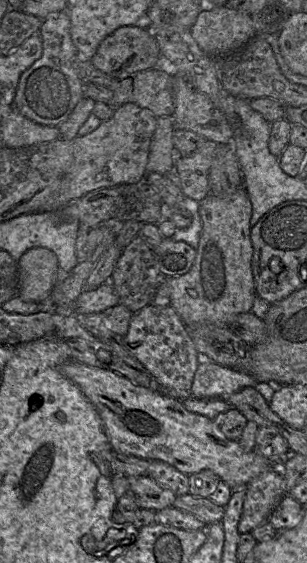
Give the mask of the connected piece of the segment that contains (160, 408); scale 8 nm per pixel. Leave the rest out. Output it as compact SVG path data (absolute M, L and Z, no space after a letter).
M68 360L60 371L75 383L98 411L113 450L148 460L161 460L187 475L211 470L231 488L246 488L258 475L272 468L272 464L257 451L245 450L239 441L229 440L214 420L188 411L183 401L164 395L160 391L138 385L113 370L91 367L75 360Z

